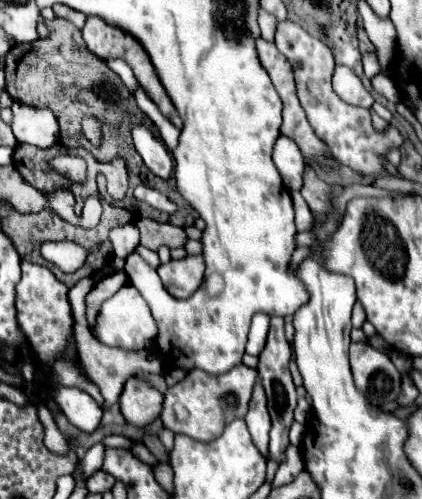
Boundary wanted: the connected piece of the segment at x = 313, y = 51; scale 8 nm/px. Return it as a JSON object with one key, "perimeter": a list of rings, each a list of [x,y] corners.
{"perimeter":[[[280,21],[274,41],[276,41],[276,47],[280,49],[280,53],[292,65],[298,99],[308,115],[310,125],[314,127],[316,135],[328,145],[330,153],[340,163],[348,165],[352,171],[356,171],[360,175],[382,177],[382,173],[386,171],[384,159],[392,147],[400,147],[404,143],[402,135],[394,127],[390,127],[386,133],[376,133],[372,127],[368,109],[352,107],[352,105],[346,105],[340,101],[340,97],[332,89],[334,57],[320,39],[306,33],[298,23]]]}

